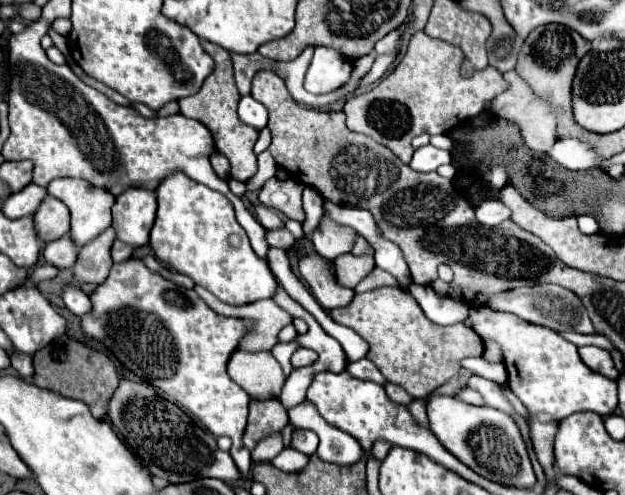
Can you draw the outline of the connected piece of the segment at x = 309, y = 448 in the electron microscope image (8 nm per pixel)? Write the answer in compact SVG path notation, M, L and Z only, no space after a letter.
M294 429L292 449L298 449L306 455L312 455L318 449L318 435L314 431L308 431L308 429Z

